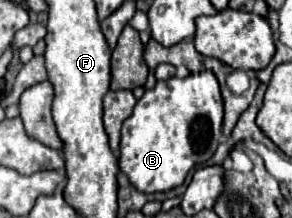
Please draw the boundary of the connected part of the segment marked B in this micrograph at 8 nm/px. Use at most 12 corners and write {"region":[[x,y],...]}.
{"region":[[210,70],[158,80],[122,126],[140,192],[212,158],[224,104]]}

